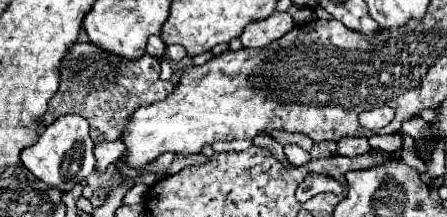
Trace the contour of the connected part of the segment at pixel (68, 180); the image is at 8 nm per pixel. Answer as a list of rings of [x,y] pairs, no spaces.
[[[66,114],[46,126],[40,134],[38,142],[24,148],[20,154],[20,162],[44,184],[58,188],[60,192],[70,192],[76,184],[82,184],[86,176],[94,170],[94,142],[88,136],[88,122],[76,114]]]

